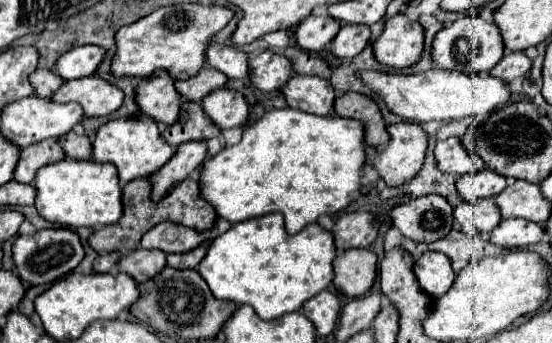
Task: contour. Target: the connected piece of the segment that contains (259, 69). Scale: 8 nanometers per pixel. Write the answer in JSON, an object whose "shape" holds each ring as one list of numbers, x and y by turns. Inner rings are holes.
{"shape":[[274,51,250,55,250,85,260,91,280,91,294,75,294,65,288,57]]}

